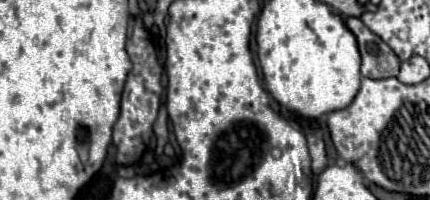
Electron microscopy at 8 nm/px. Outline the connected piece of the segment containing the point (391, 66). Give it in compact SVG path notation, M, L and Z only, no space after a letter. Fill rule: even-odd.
M347 16L347 28L355 34L361 52L361 76L365 78L393 78L399 76L399 58L395 52L375 36L359 18Z

